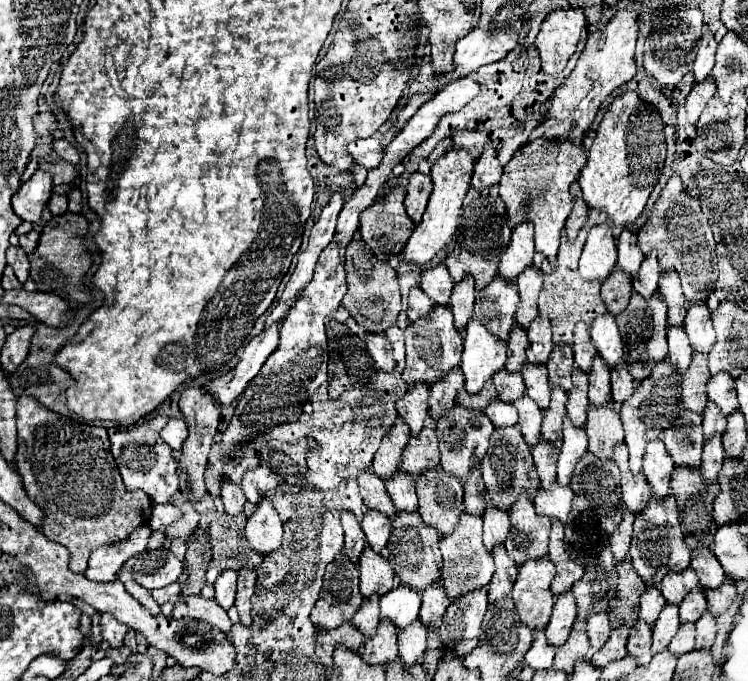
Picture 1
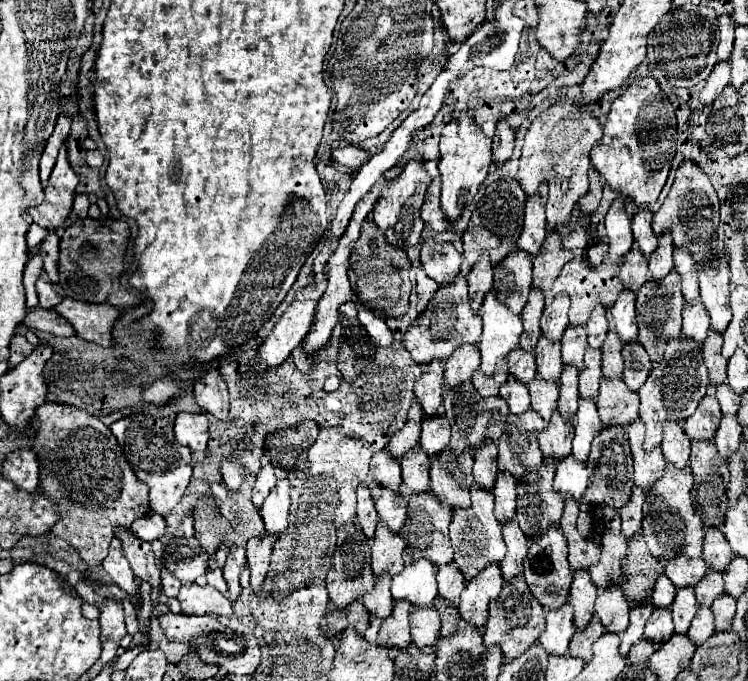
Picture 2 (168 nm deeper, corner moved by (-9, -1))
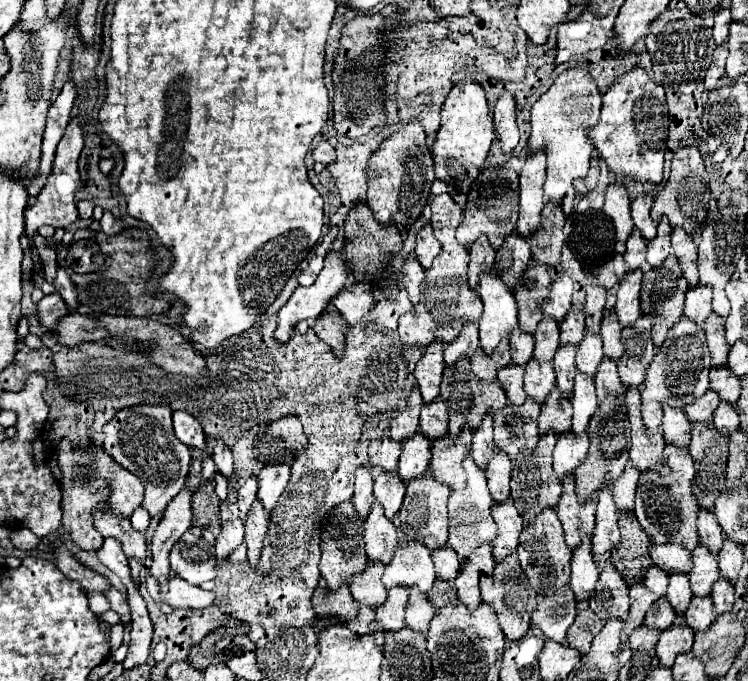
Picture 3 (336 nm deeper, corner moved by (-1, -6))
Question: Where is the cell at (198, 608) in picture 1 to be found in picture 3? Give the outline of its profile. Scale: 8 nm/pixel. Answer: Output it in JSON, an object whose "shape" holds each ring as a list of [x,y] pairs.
{"shape":[[[148,576],[148,592],[156,602],[170,604],[172,608],[198,610],[198,608],[206,608],[214,602],[214,592],[206,592],[200,586],[192,586],[186,580],[180,580],[178,576],[170,576],[168,592],[160,592],[156,580],[152,580],[152,576]]]}

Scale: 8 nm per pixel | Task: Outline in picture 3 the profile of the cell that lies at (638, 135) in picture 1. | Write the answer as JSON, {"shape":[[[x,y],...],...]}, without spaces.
{"shape":[[[642,68],[630,70],[610,86],[610,90],[602,96],[602,114],[598,124],[590,130],[590,140],[612,174],[636,182],[662,182],[662,164],[670,124],[666,110],[664,88],[652,82]]]}

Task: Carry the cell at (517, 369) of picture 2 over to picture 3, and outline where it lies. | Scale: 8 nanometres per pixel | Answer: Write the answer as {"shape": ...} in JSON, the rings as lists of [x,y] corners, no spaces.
{"shape":[[[516,328],[516,332],[512,332],[512,336],[510,336],[510,356],[512,356],[512,364],[514,366],[524,366],[532,358],[532,348],[534,348],[532,334],[522,334]]]}

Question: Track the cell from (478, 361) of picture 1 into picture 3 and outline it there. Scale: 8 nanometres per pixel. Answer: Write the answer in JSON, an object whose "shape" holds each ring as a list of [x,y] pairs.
{"shape":[[[492,270],[480,276],[478,294],[484,304],[484,314],[478,322],[480,348],[488,356],[500,344],[500,340],[510,336],[518,326],[518,310],[512,290],[504,286]]]}

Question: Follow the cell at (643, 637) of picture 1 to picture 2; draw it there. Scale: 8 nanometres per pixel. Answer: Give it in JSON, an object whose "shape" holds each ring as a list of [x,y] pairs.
{"shape":[[[668,607],[654,609],[646,623],[646,637],[650,637],[656,645],[666,643],[674,635],[674,623],[672,623],[672,611]]]}

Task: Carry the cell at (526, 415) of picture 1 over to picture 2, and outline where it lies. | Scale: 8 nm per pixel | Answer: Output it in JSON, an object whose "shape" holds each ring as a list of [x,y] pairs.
{"shape":[[[536,375],[536,379],[532,379],[532,385],[528,385],[530,389],[530,397],[532,397],[532,409],[538,411],[544,421],[550,419],[552,411],[556,409],[556,401],[558,401],[558,383],[548,383],[546,379],[540,379],[540,375]]]}

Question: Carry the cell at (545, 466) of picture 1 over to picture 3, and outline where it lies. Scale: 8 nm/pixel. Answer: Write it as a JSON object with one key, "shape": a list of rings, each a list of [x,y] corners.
{"shape":[[[552,390],[548,394],[548,400],[544,400],[542,406],[544,408],[538,418],[540,430],[554,430],[558,436],[562,436],[564,432],[570,430],[572,406],[568,400],[564,400],[564,396],[560,396],[560,392]]]}

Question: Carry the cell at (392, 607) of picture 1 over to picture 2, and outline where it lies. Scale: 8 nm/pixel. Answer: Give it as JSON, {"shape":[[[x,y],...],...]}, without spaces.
{"shape":[[[428,559],[412,561],[400,575],[392,577],[392,597],[406,599],[414,607],[428,607],[438,595],[436,567]]]}

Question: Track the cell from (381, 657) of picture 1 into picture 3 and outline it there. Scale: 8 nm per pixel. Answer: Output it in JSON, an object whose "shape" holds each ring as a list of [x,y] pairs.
{"shape":[[[392,588],[388,590],[386,602],[376,608],[376,622],[382,632],[398,632],[404,628],[404,606],[408,602],[406,588]]]}

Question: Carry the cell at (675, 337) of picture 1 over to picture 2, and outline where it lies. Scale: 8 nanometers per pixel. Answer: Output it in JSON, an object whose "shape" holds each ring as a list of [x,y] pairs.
{"shape":[[[700,299],[696,303],[686,303],[684,305],[684,323],[682,323],[682,333],[696,343],[704,343],[706,331],[710,327],[708,311],[704,311],[704,305]]]}

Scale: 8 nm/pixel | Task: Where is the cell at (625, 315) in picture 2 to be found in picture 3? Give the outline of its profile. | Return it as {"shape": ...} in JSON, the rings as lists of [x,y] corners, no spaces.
{"shape":[[[640,266],[632,272],[626,272],[620,288],[616,292],[616,306],[614,312],[622,328],[632,326],[640,318],[640,280],[646,266]]]}

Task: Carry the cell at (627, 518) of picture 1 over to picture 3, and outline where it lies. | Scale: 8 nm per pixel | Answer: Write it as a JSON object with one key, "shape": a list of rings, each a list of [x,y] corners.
{"shape":[[[628,466],[622,474],[622,478],[612,486],[612,496],[616,502],[616,508],[620,512],[632,512],[634,508],[634,494],[636,494],[636,482],[638,482],[640,472],[636,468]]]}

